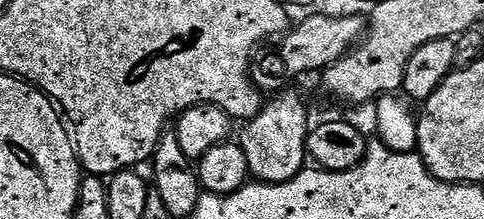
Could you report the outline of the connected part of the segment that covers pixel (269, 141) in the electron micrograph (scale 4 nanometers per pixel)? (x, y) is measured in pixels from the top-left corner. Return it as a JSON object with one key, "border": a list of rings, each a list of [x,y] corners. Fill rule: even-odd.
{"border":[[[287,91],[272,95],[262,110],[242,125],[243,133],[237,136],[237,143],[245,150],[245,159],[249,161],[251,176],[261,184],[289,182],[303,171],[309,160],[307,108],[297,93]]]}

